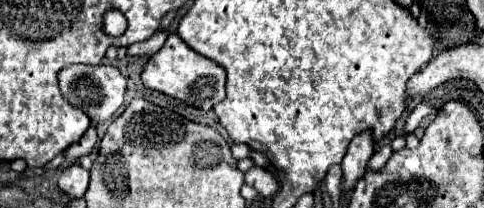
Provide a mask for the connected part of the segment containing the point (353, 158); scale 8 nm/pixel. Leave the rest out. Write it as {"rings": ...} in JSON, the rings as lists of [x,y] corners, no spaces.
{"rings":[[[363,130],[351,140],[349,150],[341,162],[345,192],[351,190],[355,186],[355,182],[365,174],[365,168],[367,168],[371,154],[373,154],[373,132]]]}

